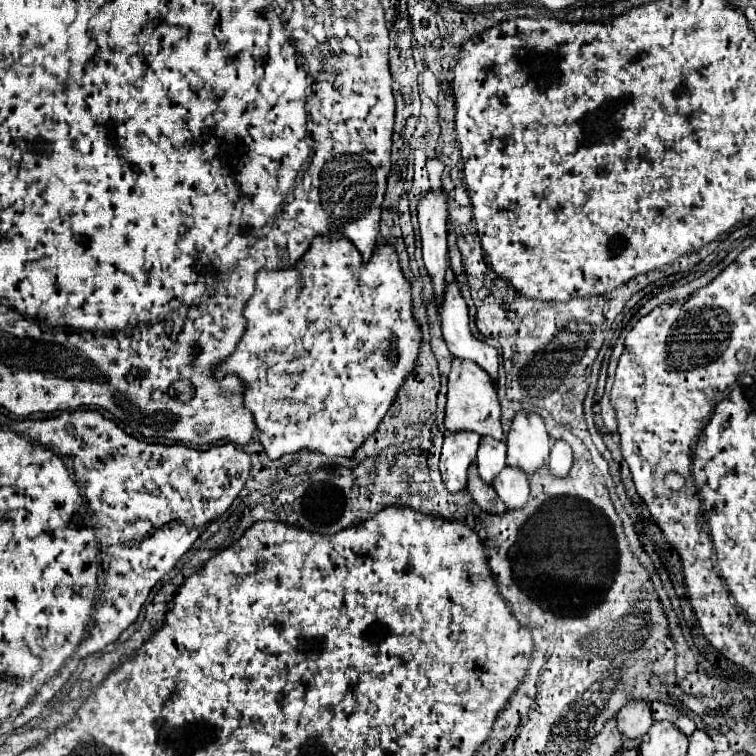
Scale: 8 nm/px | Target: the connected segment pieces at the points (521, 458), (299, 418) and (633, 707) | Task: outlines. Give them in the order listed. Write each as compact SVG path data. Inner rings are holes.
M517 412L505 442L507 464L521 468L527 474L541 468L549 456L549 434L543 418L535 412Z
M315 236L309 250L301 256L301 260L287 270L275 270L275 272L267 272L261 270L257 274L255 280L255 292L253 296L247 300L243 316L247 320L247 328L245 334L241 336L237 350L225 358L217 370L215 376L223 378L227 374L233 374L241 380L241 384L245 386L243 392L243 406L253 414L255 426L257 426L257 440L263 446L265 454L271 460L279 460L285 454L297 454L301 450L309 450L309 452L319 452L323 456L343 456L343 458L353 458L357 448L363 446L363 442L377 430L377 426L381 424L381 420L385 418L387 410L393 406L397 392L403 388L403 382L407 380L409 374L413 374L415 366L417 366L417 356L419 356L419 348L421 348L421 324L415 320L413 316L413 298L411 298L411 284L409 280L403 276L403 270L399 266L399 256L395 252L395 248L389 242L381 242L369 262L363 262L361 252L353 246L353 242L345 236Z
M631 700L627 702L617 714L619 730L627 738L643 738L653 724L651 718L651 704L645 700Z

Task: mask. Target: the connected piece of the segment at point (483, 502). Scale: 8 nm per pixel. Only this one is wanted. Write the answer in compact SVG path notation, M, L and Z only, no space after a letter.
M473 462L469 466L469 482L467 482L467 490L473 494L475 502L487 510L487 512L497 512L497 514L503 514L507 508L505 504L501 502L501 498L497 498L497 492L493 490L491 484L485 484L477 472L477 464Z

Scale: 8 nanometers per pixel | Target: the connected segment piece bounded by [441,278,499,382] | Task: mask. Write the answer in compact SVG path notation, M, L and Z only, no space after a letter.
M451 278L445 284L445 294L443 294L443 304L441 304L441 326L443 326L443 340L447 342L449 352L455 358L465 358L465 360L477 362L483 370L487 370L489 376L493 376L493 382L497 382L497 366L499 366L497 350L493 346L477 340L471 334L471 330L469 330L469 310L467 310L467 304L465 304L463 296L461 296L461 286L455 278Z

